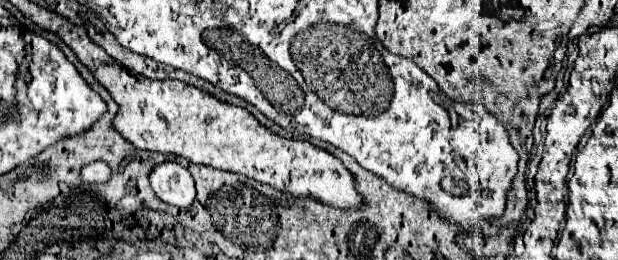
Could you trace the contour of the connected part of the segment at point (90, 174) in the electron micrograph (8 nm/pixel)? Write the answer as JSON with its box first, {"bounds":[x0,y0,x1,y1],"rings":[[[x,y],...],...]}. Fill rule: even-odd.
{"bounds":[80,161,112,183],"rings":[[[92,161],[80,169],[80,177],[84,183],[106,183],[112,177],[112,169],[104,161]]]}

